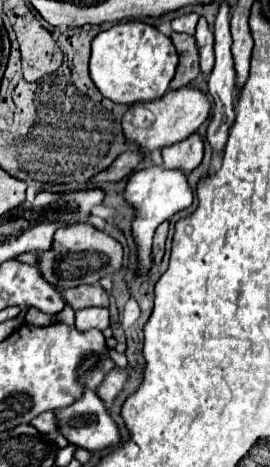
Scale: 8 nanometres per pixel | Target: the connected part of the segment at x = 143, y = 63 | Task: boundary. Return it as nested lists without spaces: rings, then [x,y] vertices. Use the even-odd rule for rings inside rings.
[[[121,21],[111,29],[99,33],[91,45],[89,75],[103,97],[133,105],[139,101],[153,101],[167,93],[177,69],[177,51],[169,37],[155,27],[141,21]]]

